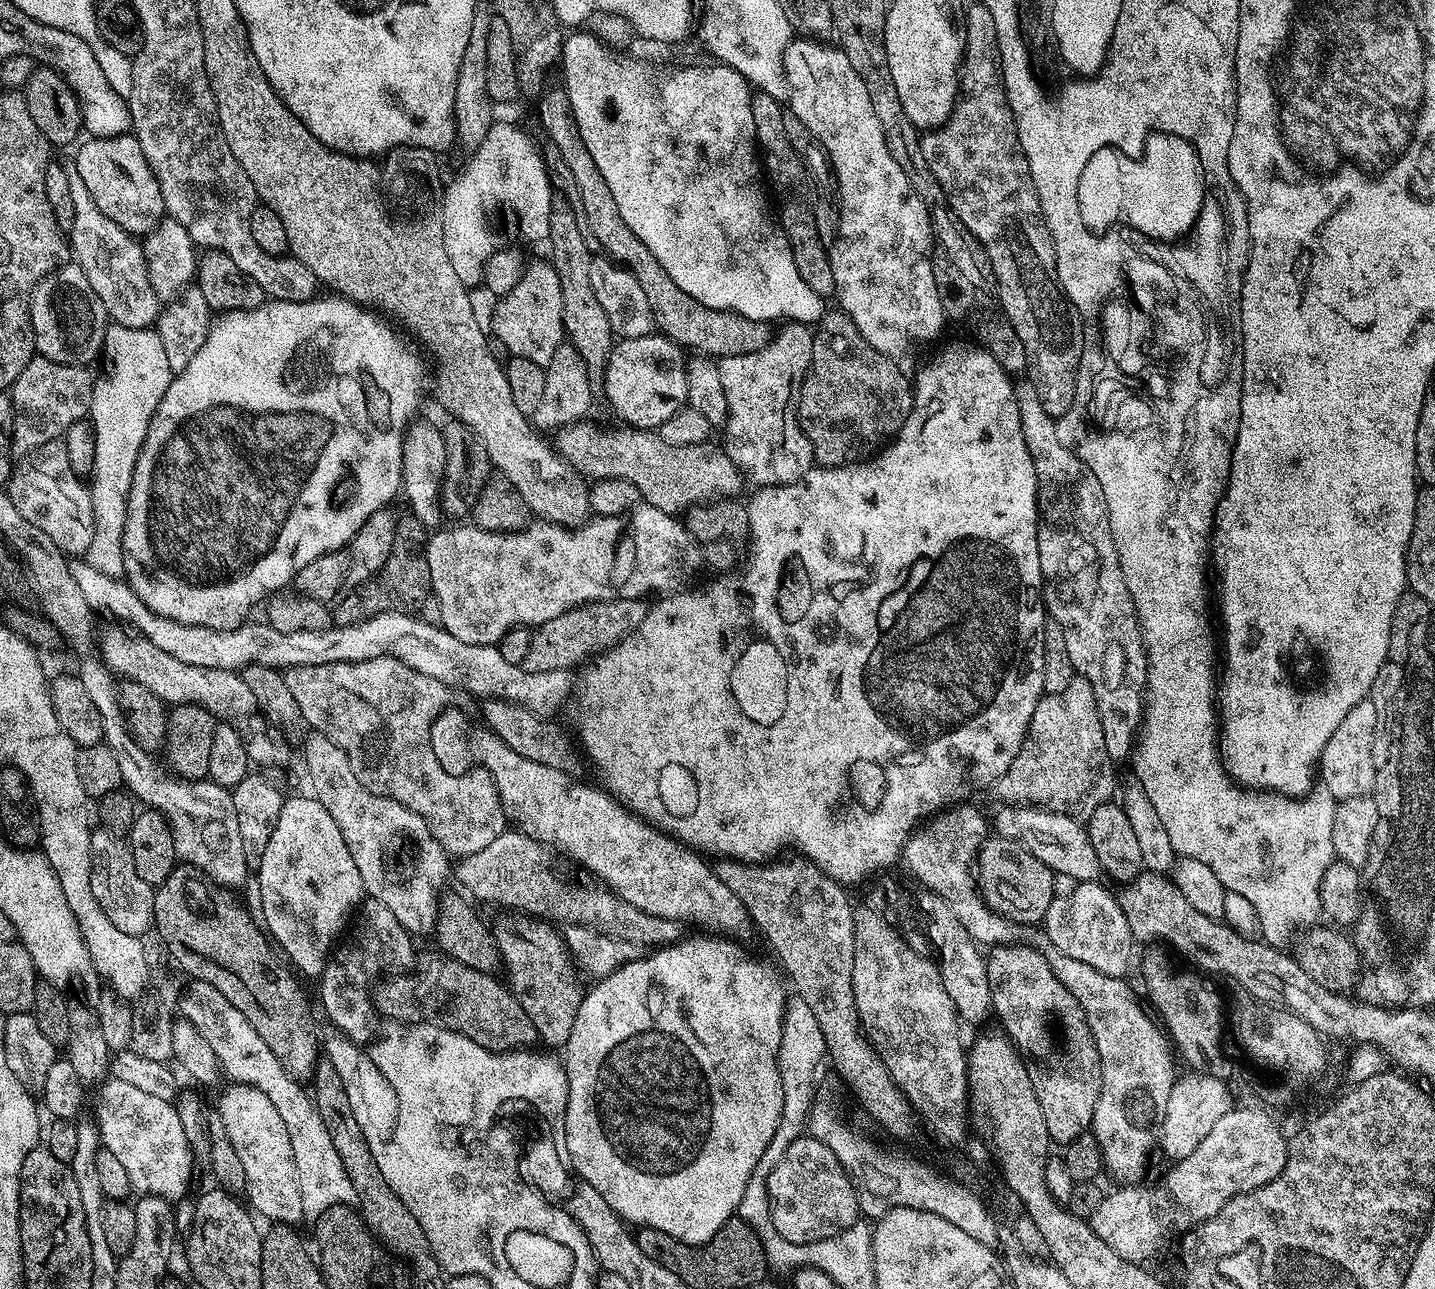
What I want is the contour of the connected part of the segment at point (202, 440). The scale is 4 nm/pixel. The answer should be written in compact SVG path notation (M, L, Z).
M328 294L325 300L320 299L313 298L302 302L269 299L266 306L260 308L225 311L223 314L217 315L211 321L206 334L206 342L202 342L202 350L198 350L198 354L194 354L194 358L190 358L190 366L186 366L186 370L173 375L166 394L162 394L162 402L158 402L158 410L152 416L148 433L142 442L142 450L138 454L138 462L134 466L134 478L130 482L126 526L124 527L124 567L122 569L126 582L132 587L134 594L138 594L138 598L142 598L144 605L155 616L173 620L178 624L186 624L197 628L212 628L221 634L232 632L251 617L248 615L251 614L252 607L255 604L262 603L271 592L276 592L279 588L286 587L287 584L289 587L295 581L297 574L302 570L306 570L306 566L310 566L310 562L314 562L323 556L329 556L334 550L341 548L343 544L351 542L361 526L368 521L370 514L374 514L380 508L388 508L391 505L391 500L398 496L401 491L400 475L402 474L404 431L410 423L408 415L415 410L416 403L420 400L420 372L416 369L416 362L404 353L404 348L396 341L395 334L387 328L389 325L381 322L381 319L371 311L365 310L359 304L353 304L352 301L345 300L336 294Z

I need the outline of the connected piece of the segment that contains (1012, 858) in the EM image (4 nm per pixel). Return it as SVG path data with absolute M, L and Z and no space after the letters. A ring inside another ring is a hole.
M989 835L978 853L978 886L985 901L996 912L1016 924L1039 925L1050 902L1056 899L1057 877L1030 850L1004 836ZM1004 892L1008 896L1004 896Z

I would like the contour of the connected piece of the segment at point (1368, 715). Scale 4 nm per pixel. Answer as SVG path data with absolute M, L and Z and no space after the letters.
M1371 698L1358 702L1346 718L1342 718L1338 730L1330 734L1330 742L1320 751L1318 761L1318 776L1330 790L1337 801L1346 798L1367 796L1376 787L1377 768L1374 766L1372 747L1374 746L1374 726L1378 722L1378 714L1374 714L1374 702Z

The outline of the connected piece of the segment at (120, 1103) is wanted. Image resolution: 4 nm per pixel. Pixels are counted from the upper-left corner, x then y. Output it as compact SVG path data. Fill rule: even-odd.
M111 1078L105 1079L98 1090L104 1093L101 1096L97 1091L94 1096L94 1119L100 1129L101 1145L122 1162L133 1189L142 1190L146 1196L160 1196L169 1202L183 1201L192 1184L194 1153L175 1107L169 1101L153 1098L127 1082ZM128 1108L133 1108L136 1113L128 1116Z

